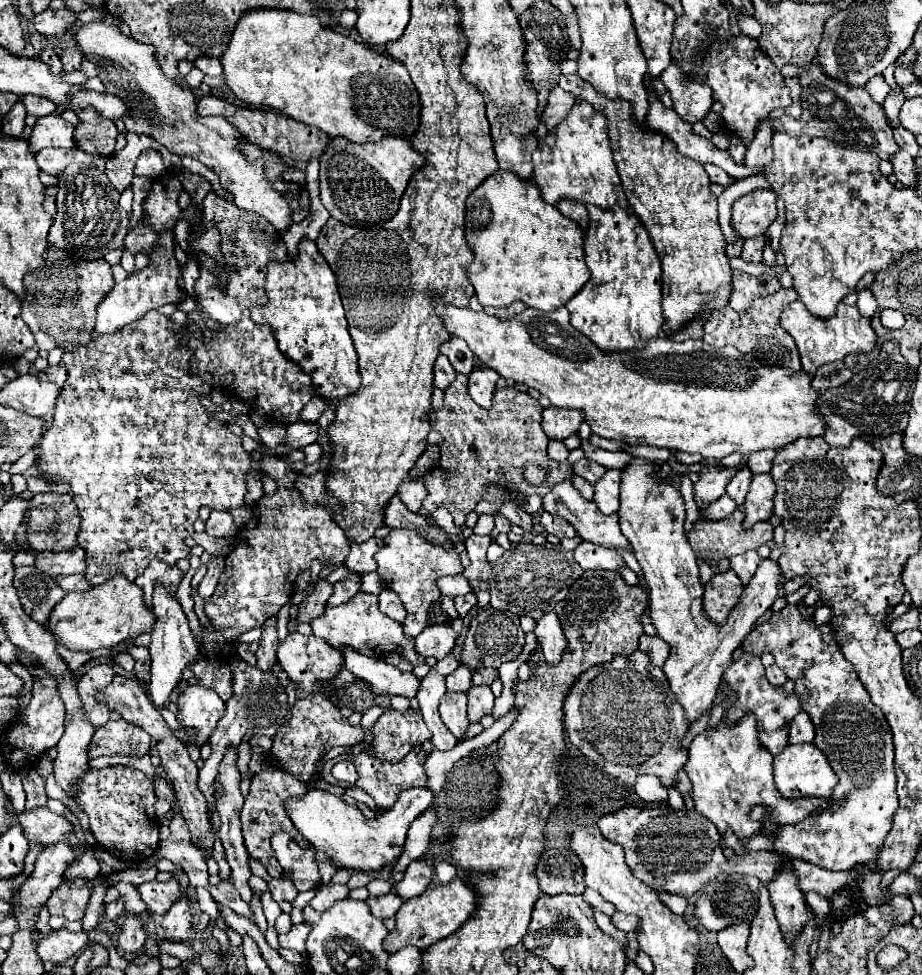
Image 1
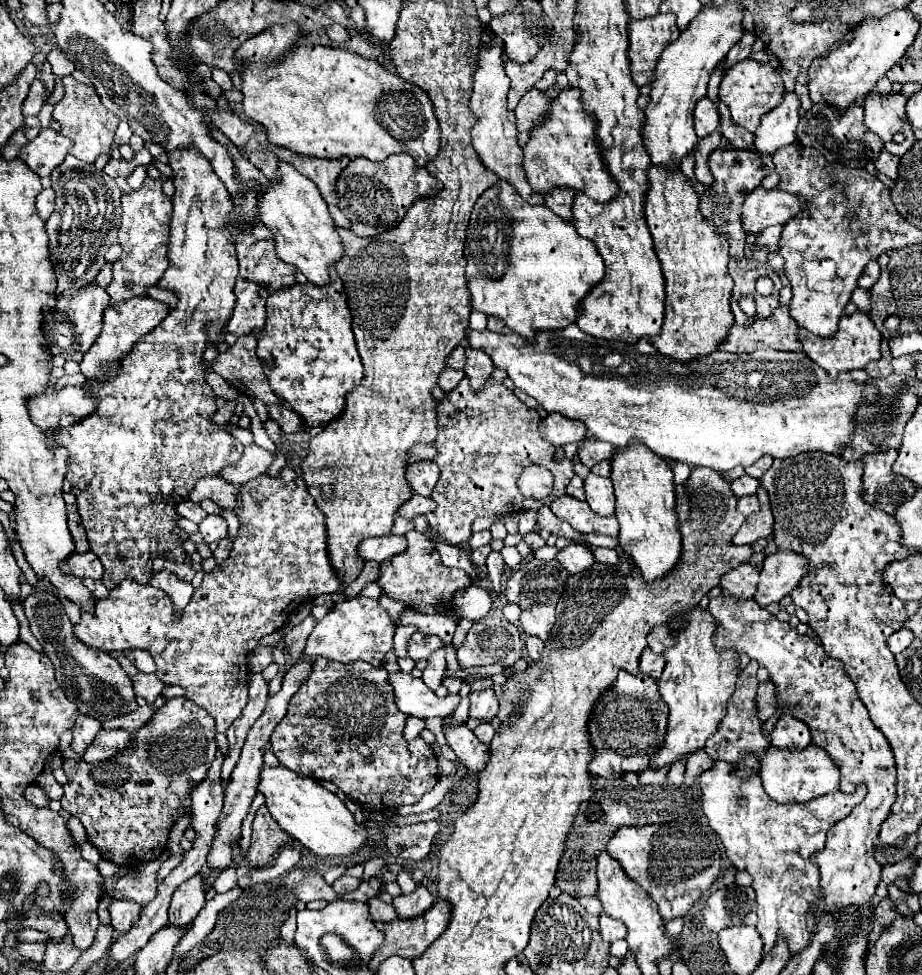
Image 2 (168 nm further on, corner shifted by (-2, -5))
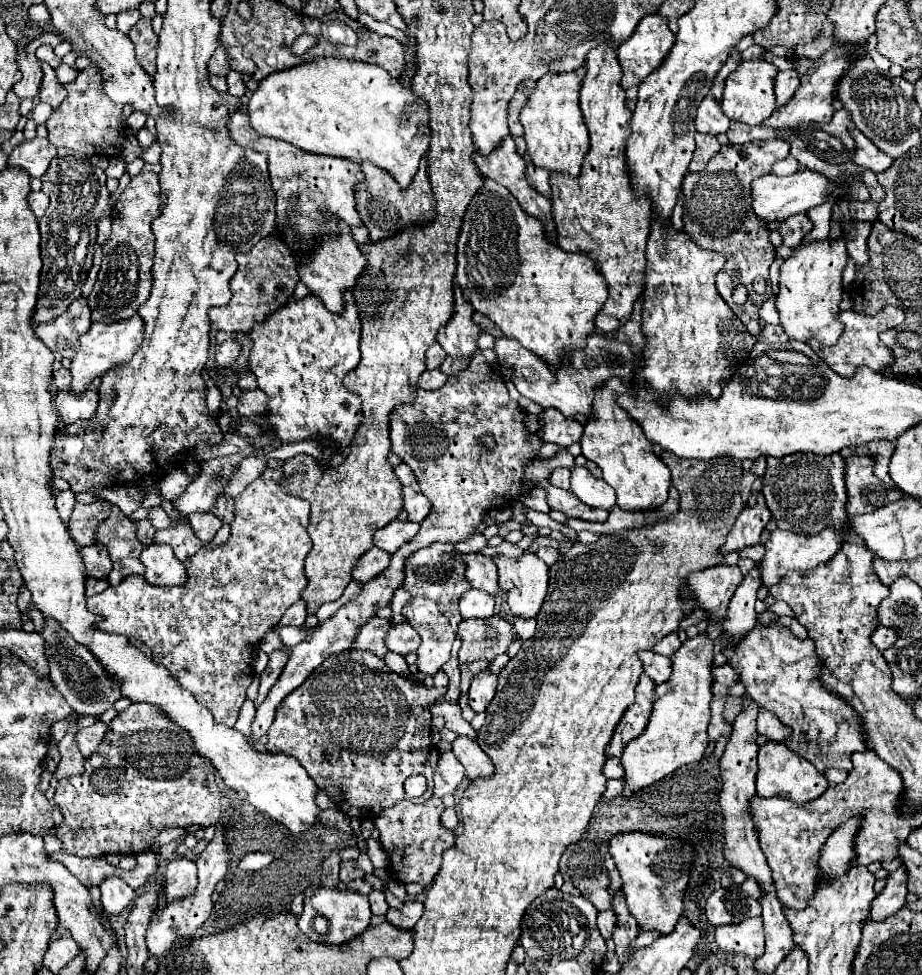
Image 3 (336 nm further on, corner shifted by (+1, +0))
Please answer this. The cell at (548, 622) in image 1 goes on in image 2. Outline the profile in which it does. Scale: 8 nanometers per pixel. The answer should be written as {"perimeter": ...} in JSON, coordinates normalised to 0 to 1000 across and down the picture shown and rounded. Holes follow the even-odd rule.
{"perimeter":[[[579,618],[564,631],[566,647],[573,651],[581,651],[588,657],[594,655],[597,645],[601,641],[601,621],[599,618]]]}

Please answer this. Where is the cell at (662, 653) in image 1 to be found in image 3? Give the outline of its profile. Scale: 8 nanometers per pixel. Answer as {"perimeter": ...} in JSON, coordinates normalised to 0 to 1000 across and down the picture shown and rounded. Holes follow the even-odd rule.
{"perimeter":[[[704,667],[704,669],[693,669],[691,673],[693,673],[693,677],[697,679],[700,691],[702,691],[708,699],[717,702],[717,699],[723,699],[723,697],[726,697],[726,693],[728,693],[728,677],[726,677],[723,673],[710,671],[710,669],[706,669],[706,667]]]}

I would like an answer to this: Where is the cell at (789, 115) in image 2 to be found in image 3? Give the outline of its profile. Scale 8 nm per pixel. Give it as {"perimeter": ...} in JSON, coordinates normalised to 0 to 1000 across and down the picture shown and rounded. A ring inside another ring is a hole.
{"perimeter":[[[851,72],[851,74],[843,76],[843,80],[841,80],[843,111],[847,111],[851,105],[856,105],[856,101],[864,92],[864,88],[867,88],[867,76],[862,72]]]}

